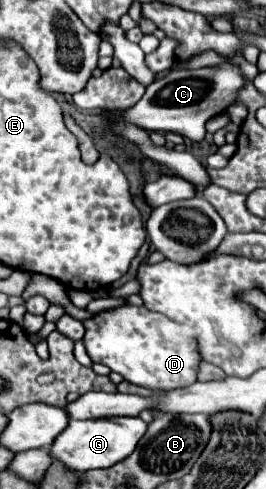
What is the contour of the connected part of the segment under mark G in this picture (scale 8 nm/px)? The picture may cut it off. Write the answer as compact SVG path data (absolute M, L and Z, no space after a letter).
M99 418L99 420L71 420L63 434L51 446L51 456L61 460L67 468L77 472L87 472L93 468L109 468L125 460L137 446L137 442L147 432L147 424L135 418Z

